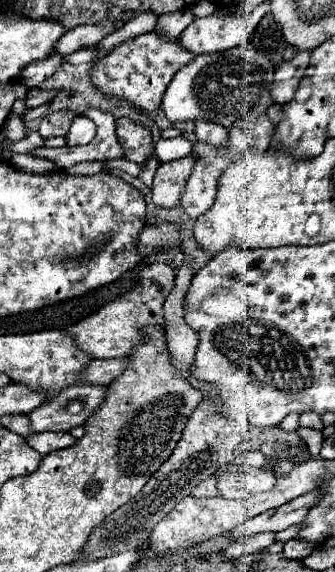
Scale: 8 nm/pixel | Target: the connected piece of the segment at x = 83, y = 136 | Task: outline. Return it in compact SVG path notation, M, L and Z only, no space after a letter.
M77 115L67 133L67 145L87 145L95 137L95 123L85 115Z

